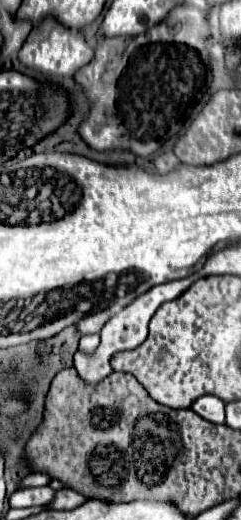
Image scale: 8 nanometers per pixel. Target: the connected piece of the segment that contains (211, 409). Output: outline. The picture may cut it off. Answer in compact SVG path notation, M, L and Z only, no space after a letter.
M202 396L194 402L192 410L212 424L222 424L222 402L216 396Z

